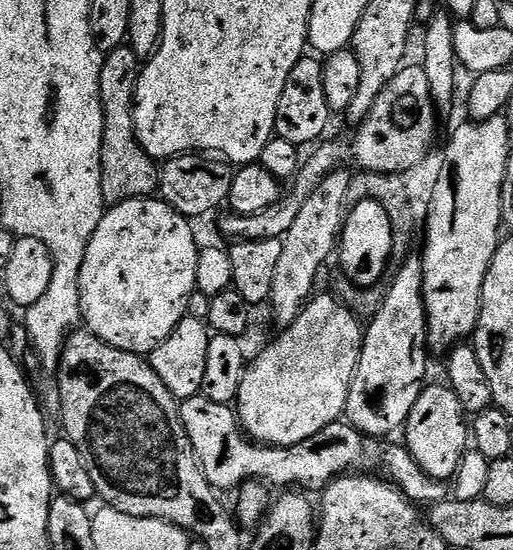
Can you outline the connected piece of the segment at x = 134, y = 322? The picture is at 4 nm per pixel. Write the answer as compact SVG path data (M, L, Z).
M158 196L130 198L121 204L104 209L101 224L97 224L97 232L93 232L93 240L89 240L89 248L85 248L85 264L81 264L79 287L81 288L81 312L83 313L82 325L101 340L105 340L105 344L109 344L113 348L121 348L125 352L133 352L144 356L150 355L152 350L156 350L170 336L173 328L177 328L177 324L182 318L188 317L189 296L196 293L197 256L201 246L200 243L195 243L195 230L191 226L194 225Z

